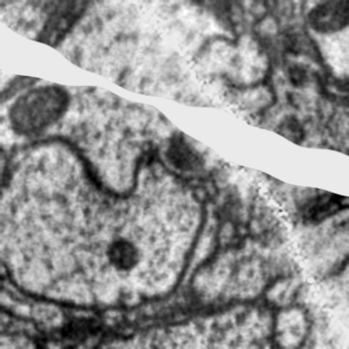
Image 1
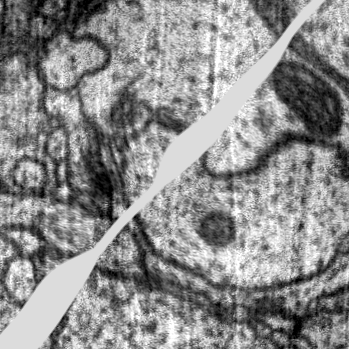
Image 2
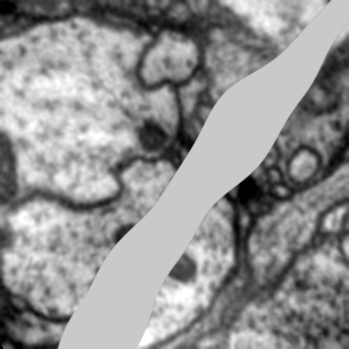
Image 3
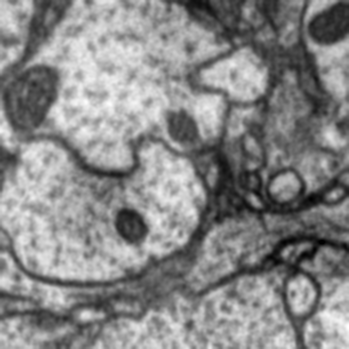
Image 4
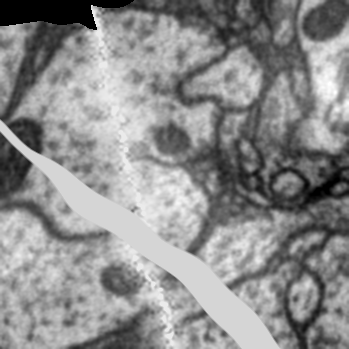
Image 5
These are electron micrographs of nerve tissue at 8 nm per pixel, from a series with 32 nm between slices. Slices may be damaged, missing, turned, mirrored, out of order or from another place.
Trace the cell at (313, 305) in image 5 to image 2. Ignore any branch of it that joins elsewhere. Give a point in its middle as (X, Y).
(19, 279)

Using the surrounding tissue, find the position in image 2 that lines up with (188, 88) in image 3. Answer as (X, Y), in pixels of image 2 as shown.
(67, 98)

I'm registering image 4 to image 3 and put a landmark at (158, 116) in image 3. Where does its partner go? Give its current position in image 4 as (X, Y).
(199, 115)

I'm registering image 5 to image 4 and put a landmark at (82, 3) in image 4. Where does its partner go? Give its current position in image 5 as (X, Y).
(74, 44)

